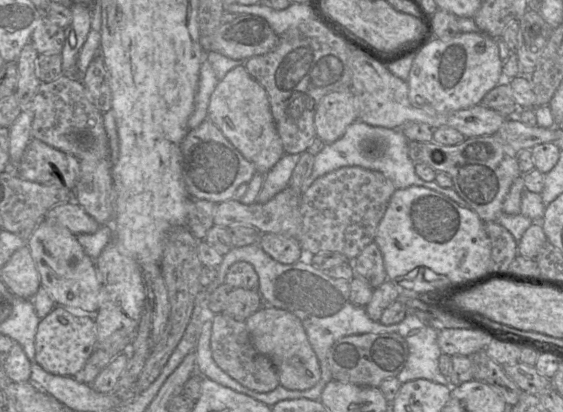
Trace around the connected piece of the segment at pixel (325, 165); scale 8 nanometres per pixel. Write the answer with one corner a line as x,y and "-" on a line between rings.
356,120
347,127
344,135
331,144
325,144
323,149
314,156
311,174
302,184
301,191
305,192
319,177
342,167
357,166
364,169
377,171
390,179
396,189
405,189
410,186
421,186
441,193
461,207
470,208
453,188
444,188
435,181
424,181
415,172
415,164
408,154
409,140
400,129
390,129
379,126
371,126
360,120

